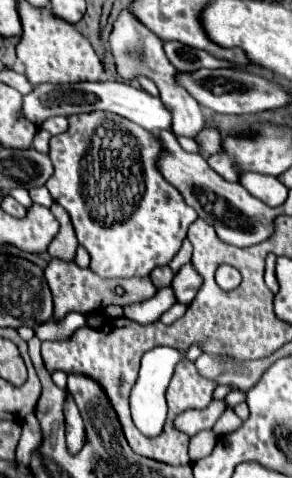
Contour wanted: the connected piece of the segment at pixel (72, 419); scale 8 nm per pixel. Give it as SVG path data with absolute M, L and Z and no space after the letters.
M70 395L66 399L64 409L66 409L66 445L70 453L78 453L84 445L84 421Z

